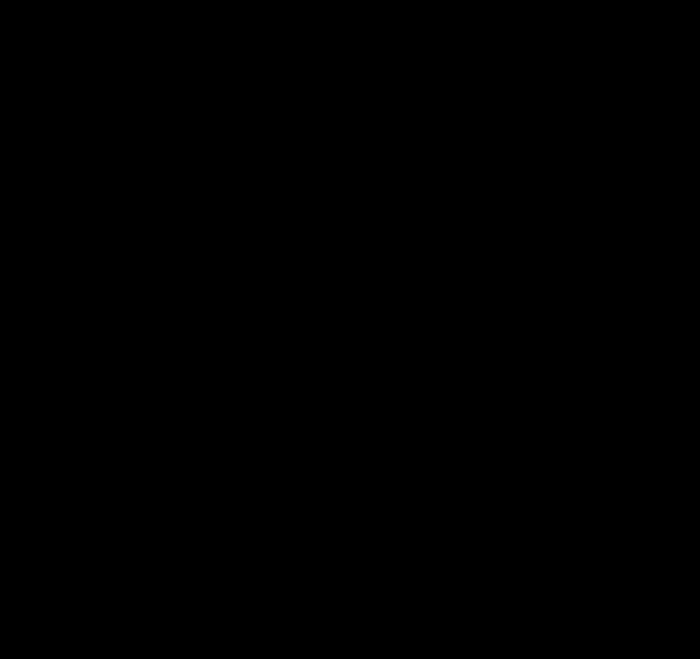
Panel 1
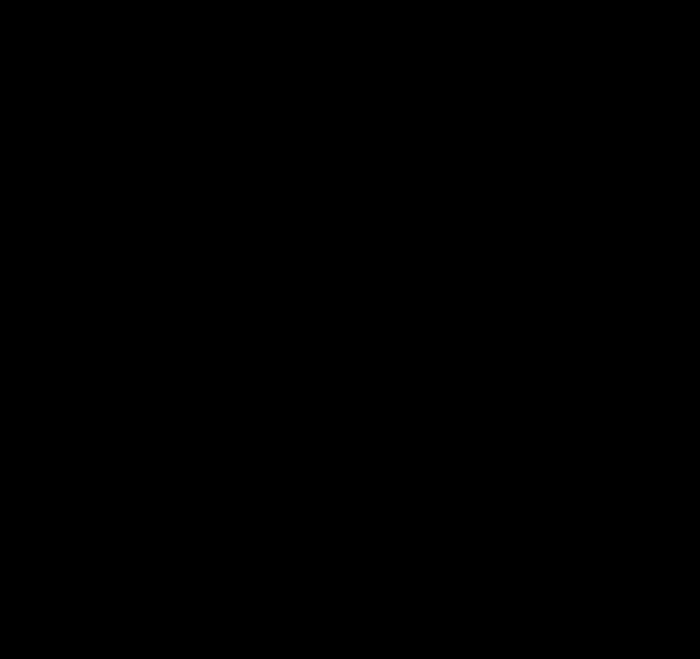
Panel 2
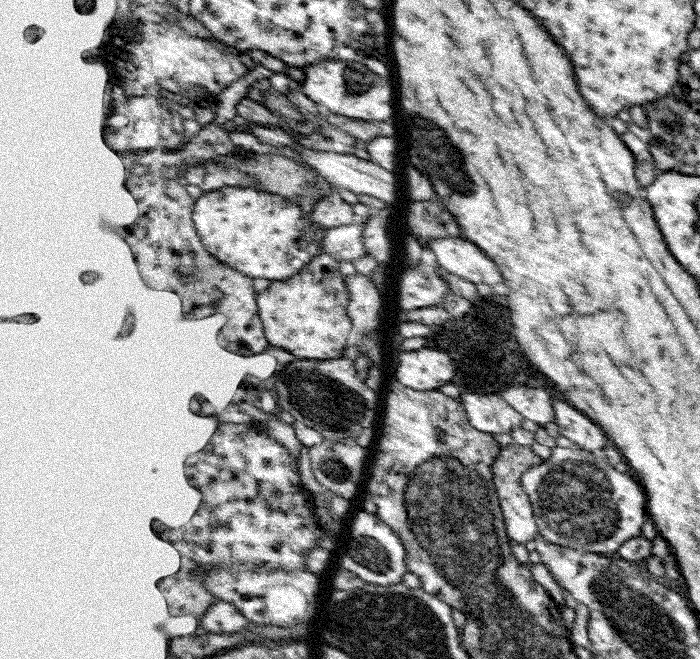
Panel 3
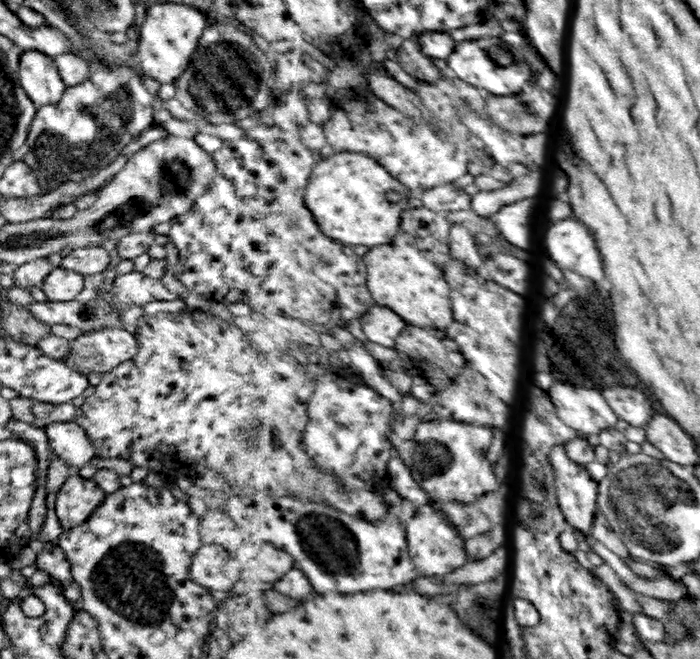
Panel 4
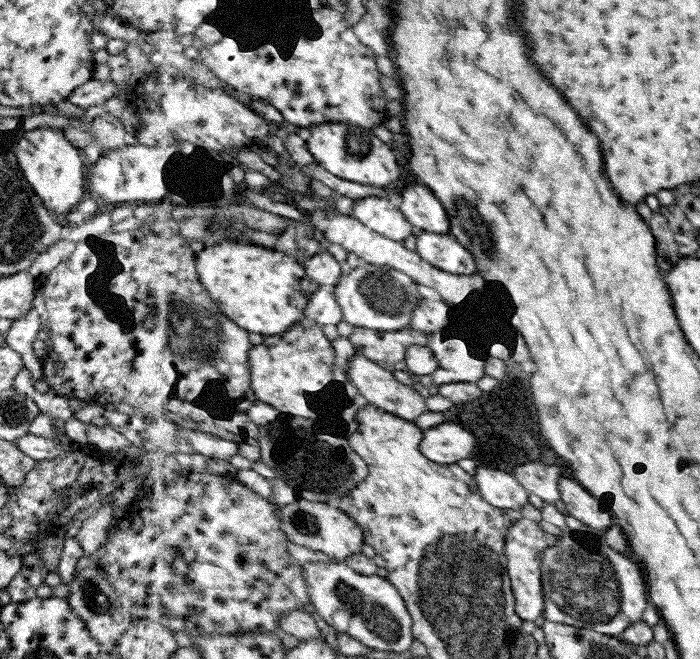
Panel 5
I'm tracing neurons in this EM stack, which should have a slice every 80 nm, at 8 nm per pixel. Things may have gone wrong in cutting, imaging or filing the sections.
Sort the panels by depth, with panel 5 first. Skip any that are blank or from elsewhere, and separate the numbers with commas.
5, 3, 4

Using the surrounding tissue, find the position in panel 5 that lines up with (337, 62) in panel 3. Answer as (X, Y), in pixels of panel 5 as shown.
(344, 122)

